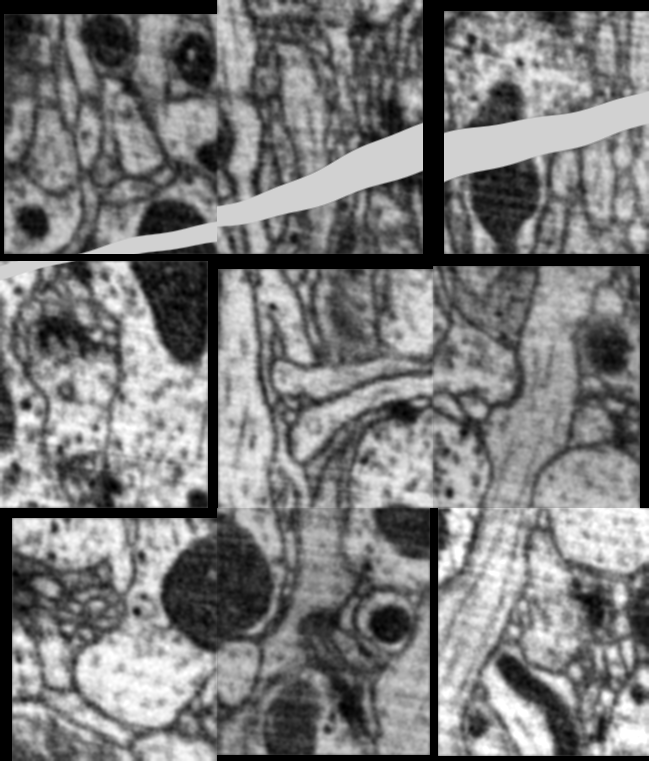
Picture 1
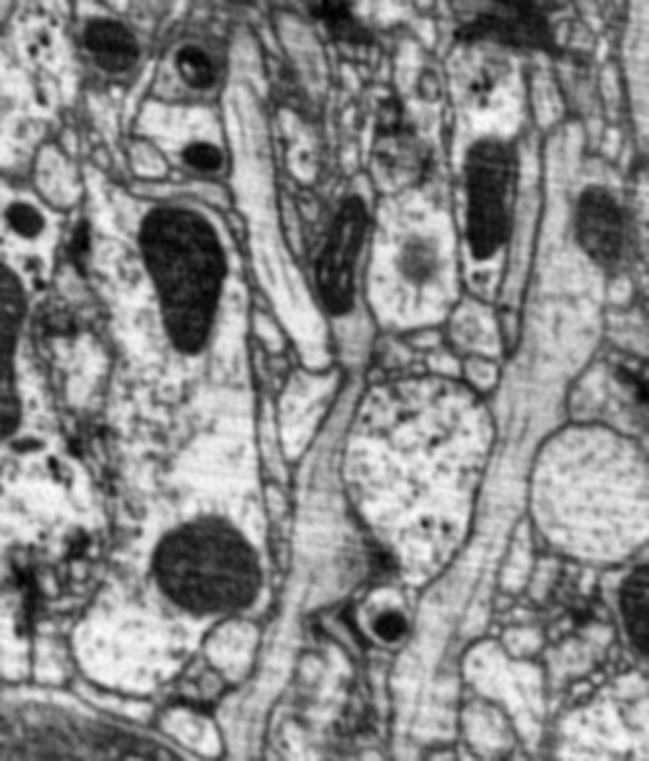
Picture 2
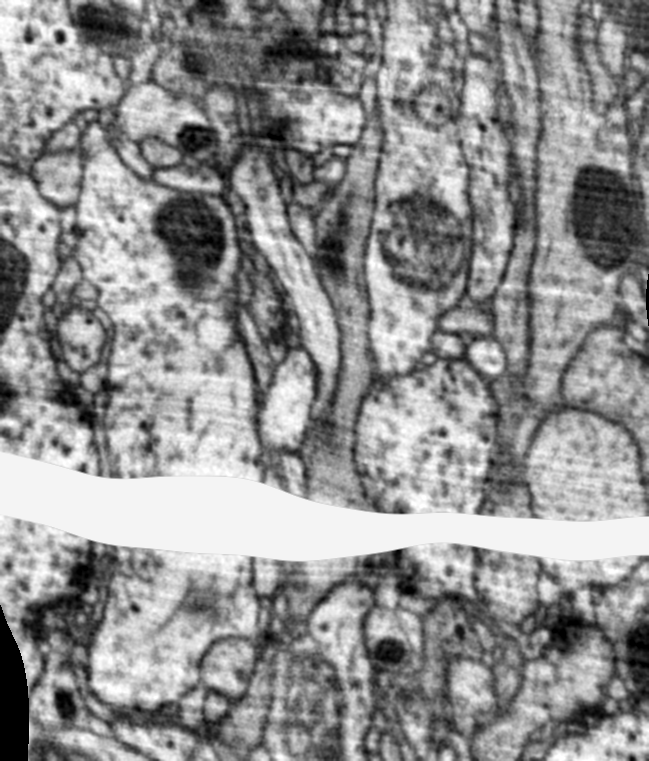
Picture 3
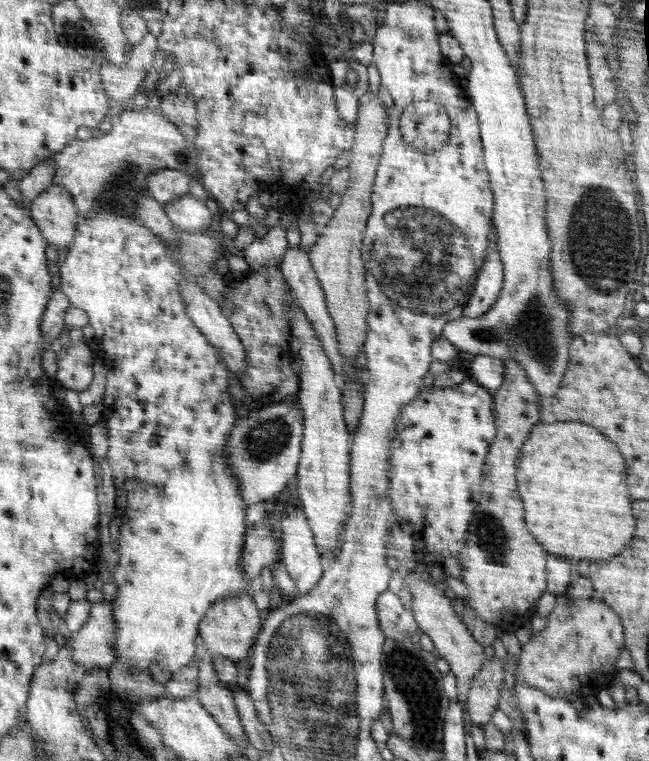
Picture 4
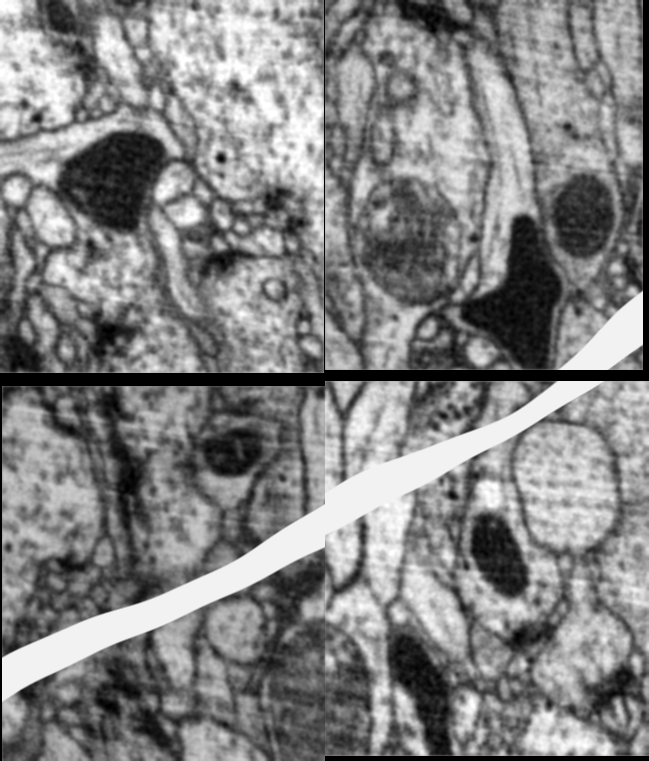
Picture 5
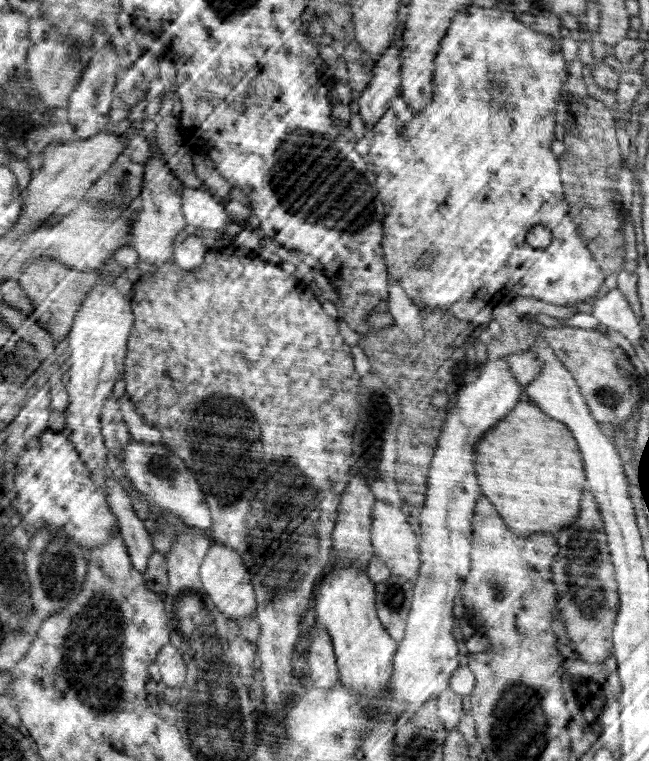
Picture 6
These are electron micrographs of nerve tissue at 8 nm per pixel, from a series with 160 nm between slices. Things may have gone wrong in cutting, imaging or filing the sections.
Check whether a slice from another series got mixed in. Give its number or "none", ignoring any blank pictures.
none

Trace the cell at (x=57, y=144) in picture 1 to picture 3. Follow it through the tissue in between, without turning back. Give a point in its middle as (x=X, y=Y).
(x=62, y=175)

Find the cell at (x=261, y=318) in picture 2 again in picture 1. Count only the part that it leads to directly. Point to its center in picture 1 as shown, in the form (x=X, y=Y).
(x=327, y=381)

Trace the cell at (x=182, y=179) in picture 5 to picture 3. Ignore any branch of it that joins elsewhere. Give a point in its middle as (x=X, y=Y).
(x=160, y=154)

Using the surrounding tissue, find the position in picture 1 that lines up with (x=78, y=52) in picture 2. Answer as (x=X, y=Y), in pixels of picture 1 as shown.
(x=77, y=46)

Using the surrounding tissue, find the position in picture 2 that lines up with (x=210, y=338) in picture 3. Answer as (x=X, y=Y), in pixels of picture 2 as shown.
(x=206, y=374)

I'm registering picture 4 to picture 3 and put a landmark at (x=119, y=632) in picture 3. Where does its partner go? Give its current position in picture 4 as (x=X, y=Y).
(x=123, y=604)

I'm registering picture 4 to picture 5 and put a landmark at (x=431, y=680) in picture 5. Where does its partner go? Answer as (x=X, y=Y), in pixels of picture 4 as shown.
(x=420, y=666)

